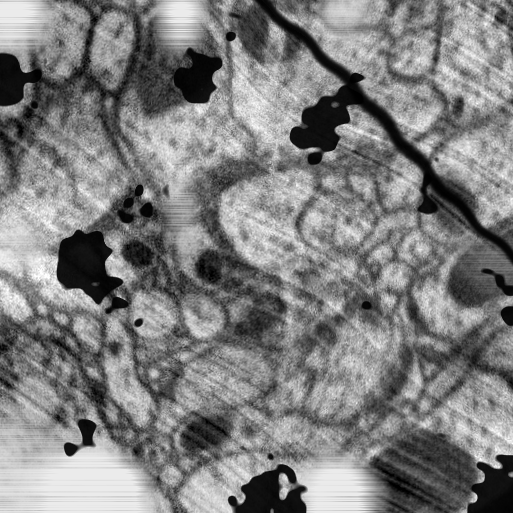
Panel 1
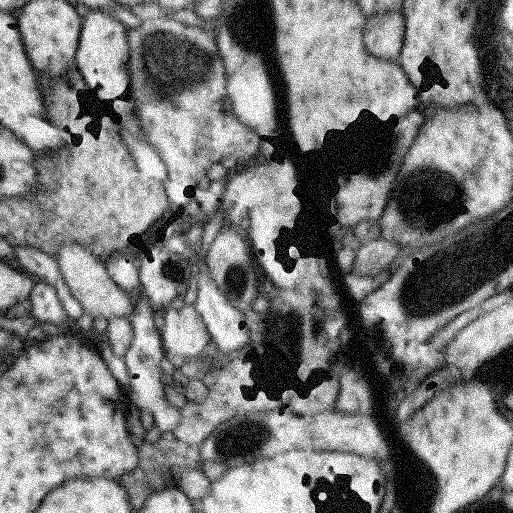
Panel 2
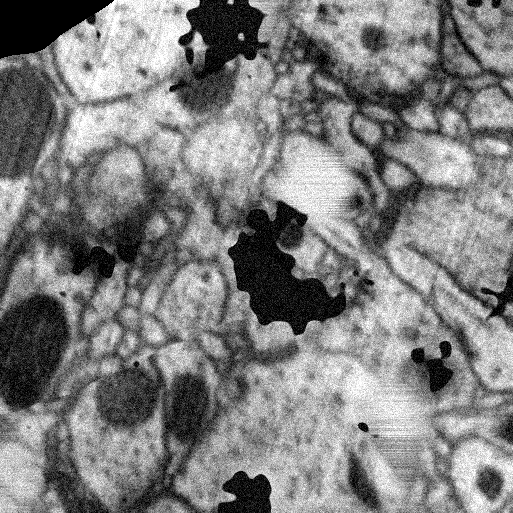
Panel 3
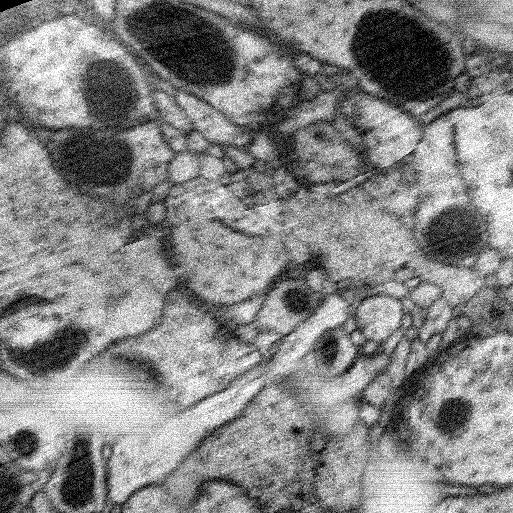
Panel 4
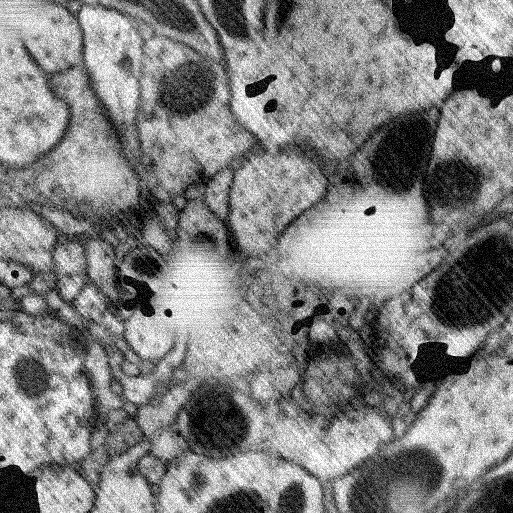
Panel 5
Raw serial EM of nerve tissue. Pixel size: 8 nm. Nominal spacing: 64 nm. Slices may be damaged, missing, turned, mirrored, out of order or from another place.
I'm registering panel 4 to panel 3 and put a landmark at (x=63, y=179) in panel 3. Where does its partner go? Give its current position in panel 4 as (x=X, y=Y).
(x=342, y=102)

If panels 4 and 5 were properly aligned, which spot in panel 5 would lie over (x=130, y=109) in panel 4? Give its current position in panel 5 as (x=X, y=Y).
(x=433, y=204)

